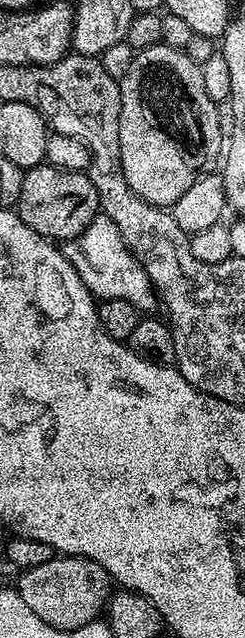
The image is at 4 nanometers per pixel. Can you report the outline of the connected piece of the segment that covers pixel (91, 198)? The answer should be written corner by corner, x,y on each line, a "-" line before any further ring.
43,162
34,168
25,169
16,211
29,228
36,230
36,234
47,240
73,242
94,221
95,216
99,215
100,205
96,186
92,186
86,172
64,170

